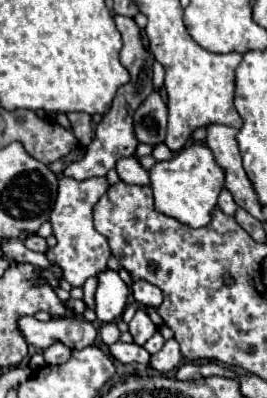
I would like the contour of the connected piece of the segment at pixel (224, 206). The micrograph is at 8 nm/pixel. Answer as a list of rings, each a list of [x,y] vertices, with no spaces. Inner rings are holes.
[[[223,190],[223,192],[221,192],[217,206],[219,206],[225,214],[229,214],[229,216],[233,216],[233,214],[237,212],[237,204],[235,204],[235,200],[233,200],[233,196],[231,196],[229,190]]]

